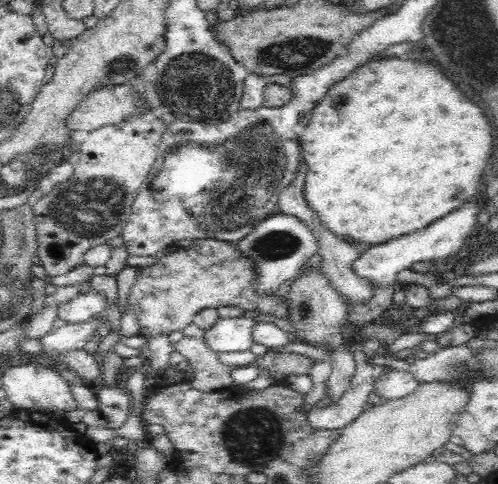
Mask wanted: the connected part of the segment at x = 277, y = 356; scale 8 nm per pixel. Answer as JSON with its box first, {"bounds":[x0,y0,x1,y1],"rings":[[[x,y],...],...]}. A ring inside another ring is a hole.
{"bounds":[252,351,315,378],"rings":[[[268,351],[266,354],[256,357],[252,364],[288,378],[291,375],[307,375],[308,370],[313,367],[315,361],[300,353],[274,353]]]}

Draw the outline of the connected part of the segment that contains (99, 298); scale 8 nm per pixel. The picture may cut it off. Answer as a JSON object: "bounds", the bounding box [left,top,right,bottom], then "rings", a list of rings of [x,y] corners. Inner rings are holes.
{"bounds":[58,288,110,324],"rings":[[[95,288],[74,297],[71,302],[58,308],[58,318],[68,324],[87,322],[95,315],[103,314],[110,302],[108,291],[99,291]]]}

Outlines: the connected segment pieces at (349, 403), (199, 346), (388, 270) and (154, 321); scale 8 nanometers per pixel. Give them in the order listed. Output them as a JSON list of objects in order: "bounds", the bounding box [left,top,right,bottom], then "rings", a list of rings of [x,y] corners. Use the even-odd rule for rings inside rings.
[{"bounds":[307,358,386,430],"rings":[[[366,358],[355,362],[355,376],[352,378],[347,392],[340,396],[339,402],[330,402],[324,408],[312,407],[307,414],[308,422],[312,428],[326,430],[341,430],[358,418],[362,406],[367,403],[373,392],[376,380],[386,372],[384,366],[366,363]]]},{"bounds":[174,335,234,394],"rings":[[[184,335],[182,340],[174,344],[174,350],[192,365],[193,374],[189,376],[189,381],[195,390],[212,394],[234,387],[230,373],[232,368],[223,364],[202,337]]]},{"bounds":[351,201,482,292],"rings":[[[471,201],[464,203],[459,209],[453,210],[450,214],[439,218],[431,225],[420,230],[415,230],[412,234],[402,236],[368,248],[364,254],[360,254],[359,258],[351,265],[351,270],[358,278],[362,278],[374,288],[384,290],[384,288],[392,288],[393,292],[403,290],[403,286],[399,285],[398,273],[404,269],[408,269],[412,264],[417,262],[446,262],[457,256],[464,247],[465,242],[472,235],[475,224],[477,223],[477,215],[482,208],[478,204]]]},{"bounds":[127,239,286,341],"rings":[[[210,239],[194,240],[189,247],[180,248],[174,254],[163,252],[154,266],[140,270],[127,301],[140,325],[139,335],[148,341],[155,336],[184,330],[192,324],[194,316],[206,308],[217,310],[237,306],[278,319],[286,317],[286,298],[284,301],[275,294],[259,298],[252,289],[254,280],[253,263],[242,257],[236,244]]]}]

